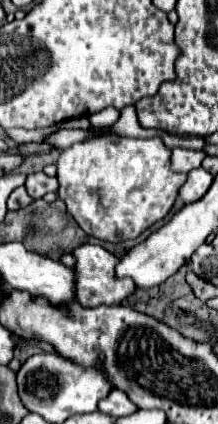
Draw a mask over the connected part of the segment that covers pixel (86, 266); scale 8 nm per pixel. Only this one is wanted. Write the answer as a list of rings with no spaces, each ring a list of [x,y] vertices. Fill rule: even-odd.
[[[85,243],[85,245],[77,247],[73,251],[73,255],[77,257],[77,265],[75,265],[75,277],[77,277],[75,279],[75,297],[77,297],[79,305],[83,305],[83,307],[119,305],[129,295],[133,295],[133,291],[137,289],[135,283],[131,283],[131,279],[115,279],[115,265],[119,263],[119,257],[115,257],[113,253],[109,253],[101,245]]]

